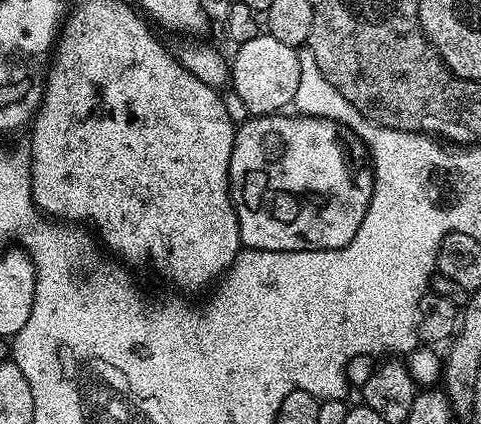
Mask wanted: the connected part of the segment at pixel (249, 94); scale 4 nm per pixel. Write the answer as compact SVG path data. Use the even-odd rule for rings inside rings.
M261 32L257 38L236 47L235 56L231 58L231 88L245 104L248 115L258 118L265 115L276 115L290 107L301 82L301 64L298 49L285 45L268 32Z

